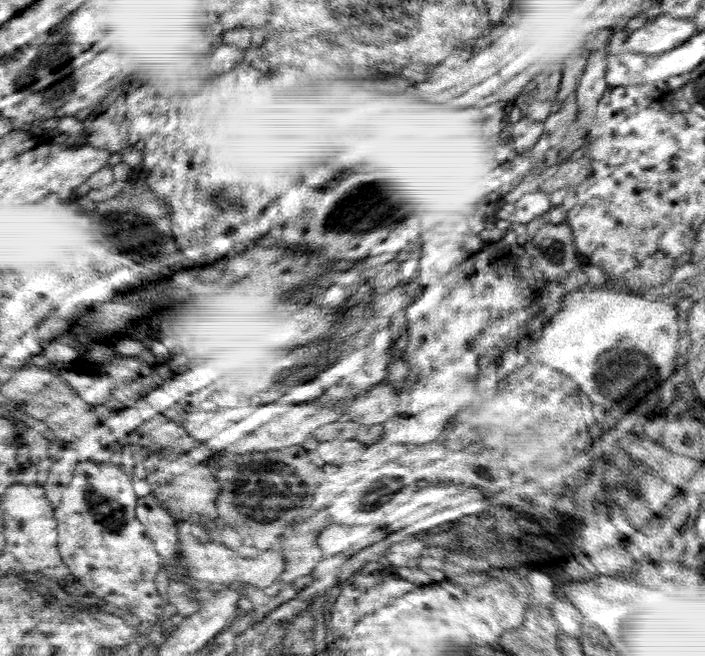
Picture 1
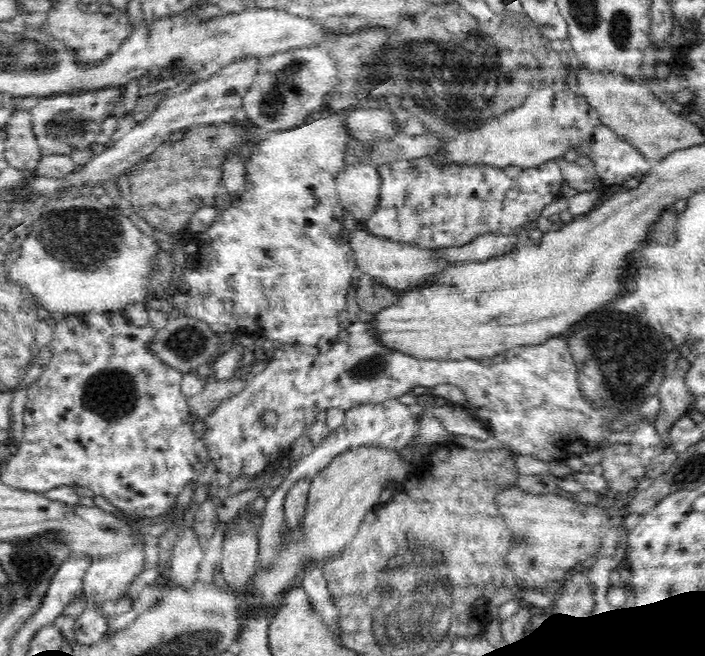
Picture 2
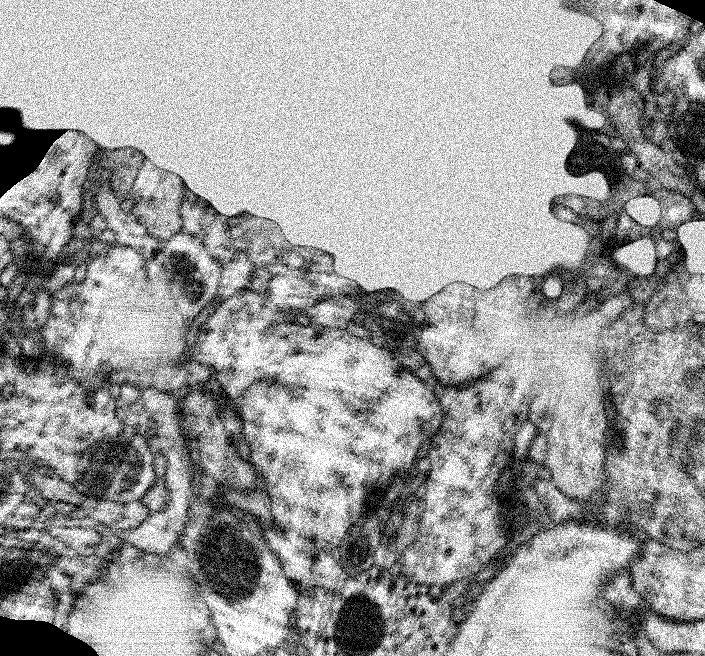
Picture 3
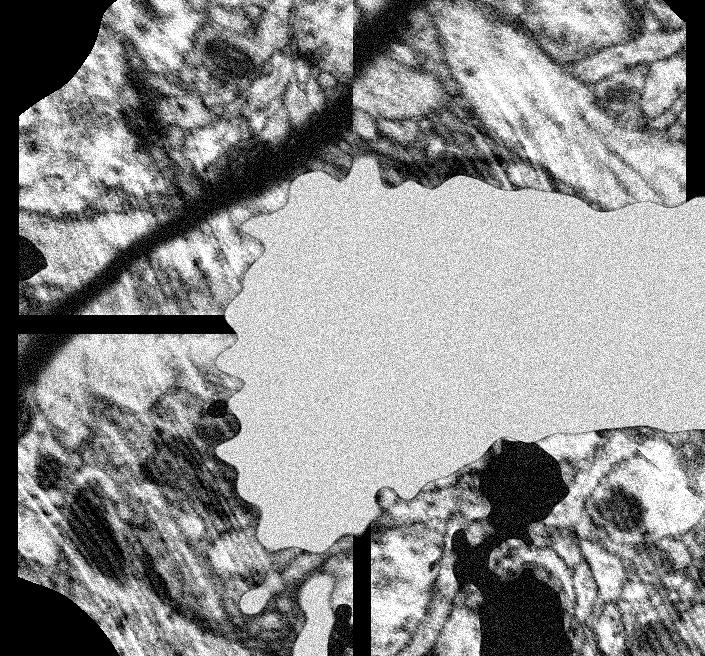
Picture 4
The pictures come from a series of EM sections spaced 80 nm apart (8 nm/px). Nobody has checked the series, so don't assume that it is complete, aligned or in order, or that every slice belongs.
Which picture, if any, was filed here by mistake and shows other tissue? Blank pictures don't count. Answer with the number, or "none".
none

